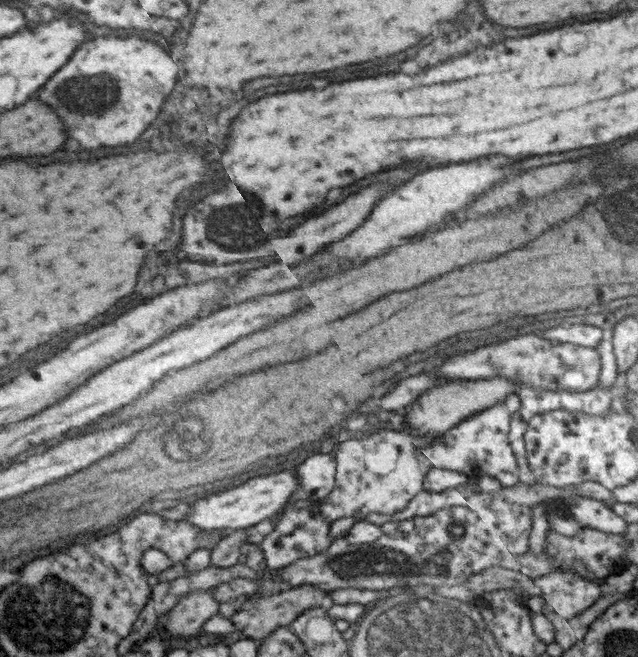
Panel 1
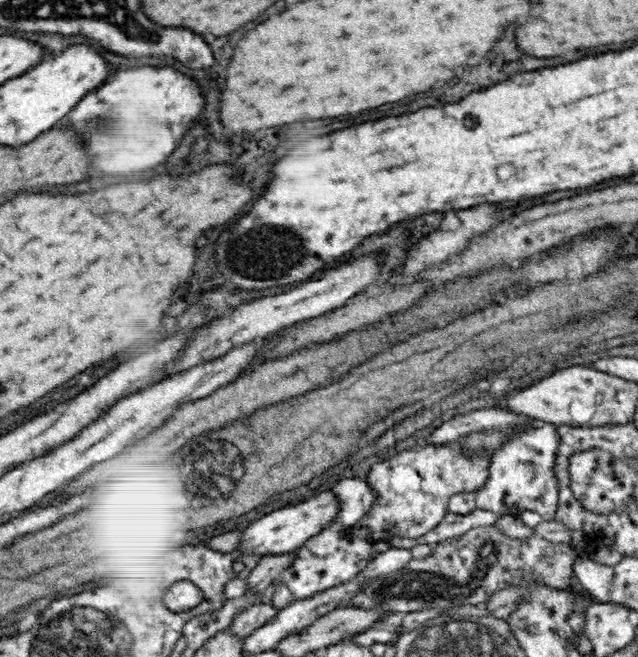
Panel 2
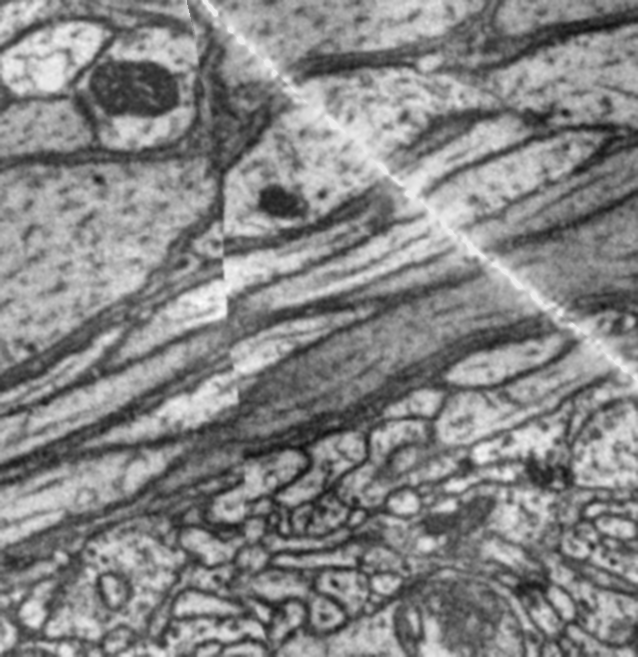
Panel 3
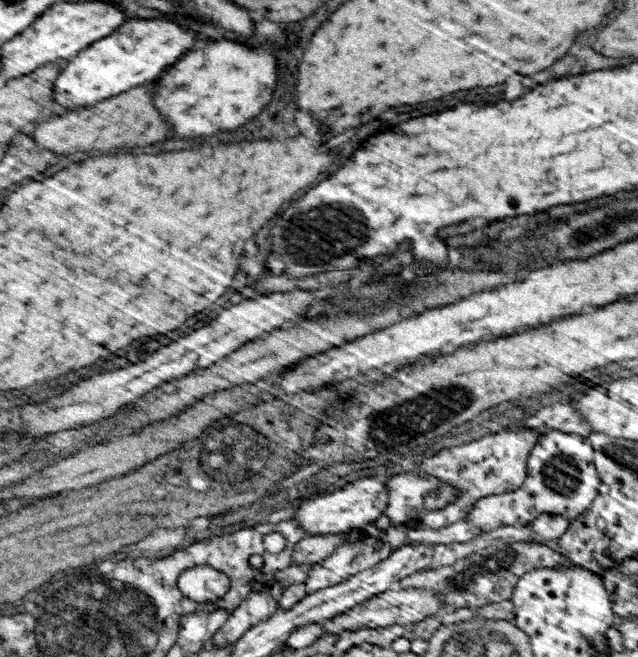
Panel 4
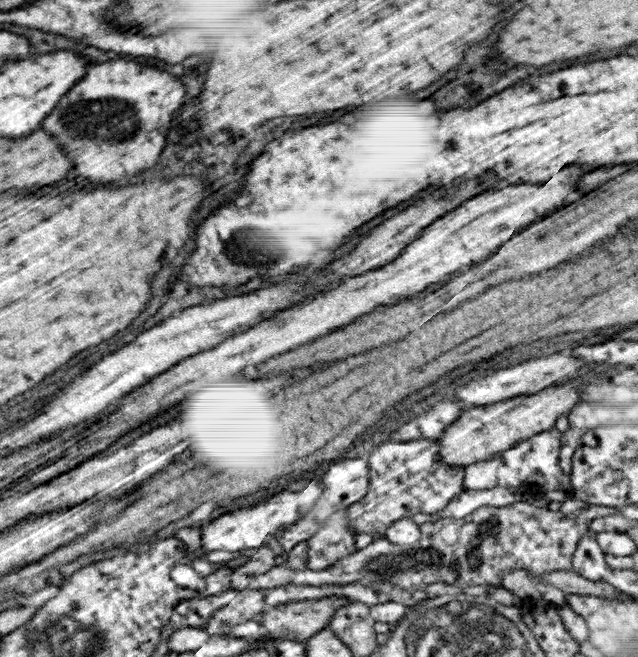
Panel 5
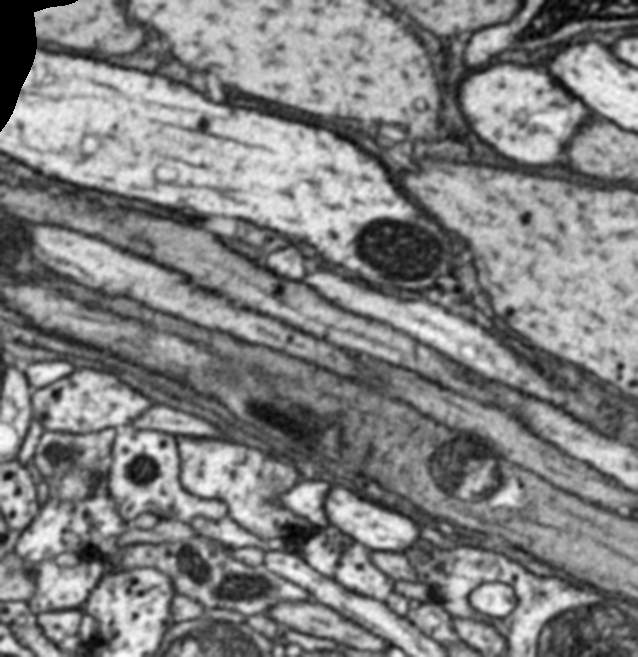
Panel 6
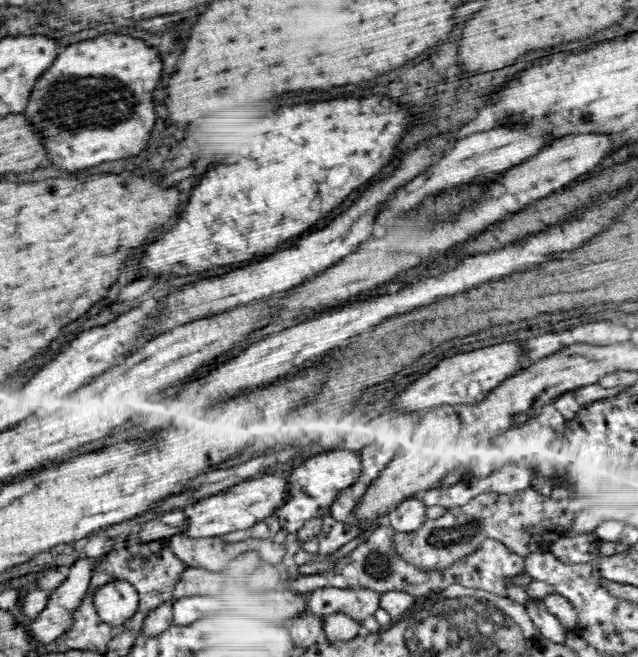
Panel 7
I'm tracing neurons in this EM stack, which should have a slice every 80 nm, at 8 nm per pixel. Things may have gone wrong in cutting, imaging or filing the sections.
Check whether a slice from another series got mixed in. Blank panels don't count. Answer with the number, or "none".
none

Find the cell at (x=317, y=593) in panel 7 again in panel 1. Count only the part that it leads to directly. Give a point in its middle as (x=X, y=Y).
(x=326, y=649)

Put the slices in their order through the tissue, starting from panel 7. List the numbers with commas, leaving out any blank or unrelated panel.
7, 3, 5, 1, 2, 6, 4

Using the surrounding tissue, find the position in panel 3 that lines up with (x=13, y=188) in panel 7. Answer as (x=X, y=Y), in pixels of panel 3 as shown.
(x=48, y=174)

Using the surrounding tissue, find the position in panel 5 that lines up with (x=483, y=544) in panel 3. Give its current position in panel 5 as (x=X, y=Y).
(x=487, y=567)

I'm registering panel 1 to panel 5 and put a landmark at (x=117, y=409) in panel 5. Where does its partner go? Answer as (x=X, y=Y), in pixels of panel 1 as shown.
(x=95, y=388)

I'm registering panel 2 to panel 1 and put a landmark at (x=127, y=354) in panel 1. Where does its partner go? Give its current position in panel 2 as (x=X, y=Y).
(x=150, y=387)

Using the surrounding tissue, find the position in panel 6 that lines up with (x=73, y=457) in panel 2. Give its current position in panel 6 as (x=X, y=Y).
(x=600, y=457)

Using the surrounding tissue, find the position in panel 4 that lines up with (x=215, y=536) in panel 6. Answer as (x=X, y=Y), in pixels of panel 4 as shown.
(x=484, y=534)

